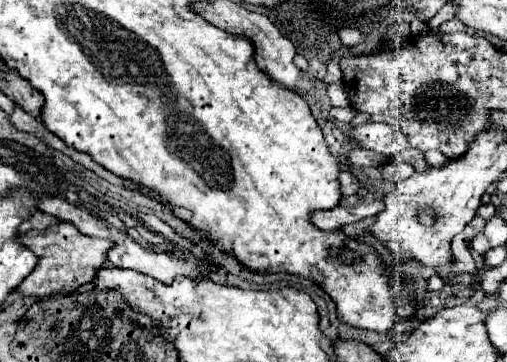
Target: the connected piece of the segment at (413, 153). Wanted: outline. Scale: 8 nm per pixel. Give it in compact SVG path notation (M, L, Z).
M405 148L403 152L395 154L391 160L397 162L397 164L399 162L407 162L407 164L411 164L415 168L415 172L421 172L423 168L429 168L429 164L425 160L425 154L419 152L419 150L415 150L415 148Z

